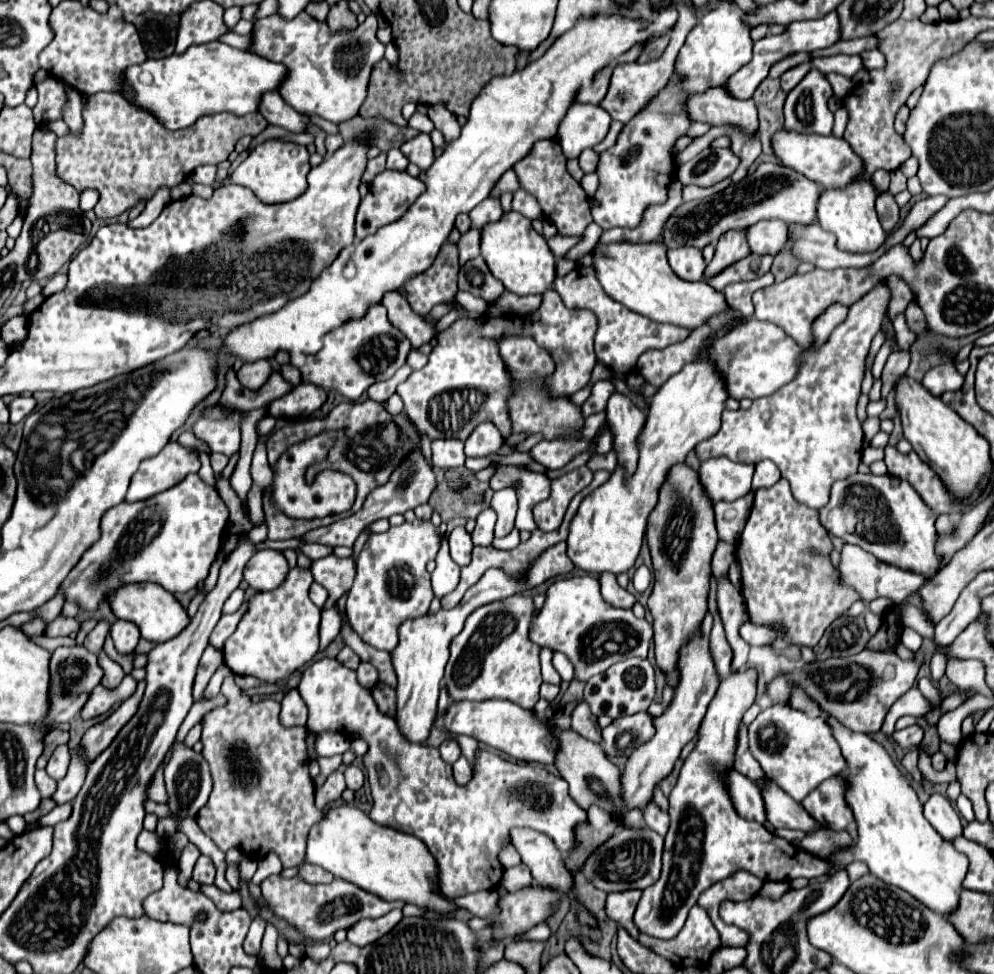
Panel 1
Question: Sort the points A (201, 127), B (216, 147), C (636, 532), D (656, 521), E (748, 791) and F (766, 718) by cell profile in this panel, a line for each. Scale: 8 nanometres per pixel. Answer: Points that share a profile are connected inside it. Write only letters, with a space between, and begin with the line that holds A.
A B
C
D
E
F

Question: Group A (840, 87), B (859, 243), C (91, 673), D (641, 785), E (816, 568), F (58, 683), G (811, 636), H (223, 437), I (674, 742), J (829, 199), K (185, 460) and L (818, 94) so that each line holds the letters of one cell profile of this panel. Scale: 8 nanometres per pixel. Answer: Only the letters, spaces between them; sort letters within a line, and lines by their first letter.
A
B J
C F
D I
E G
H
K
L

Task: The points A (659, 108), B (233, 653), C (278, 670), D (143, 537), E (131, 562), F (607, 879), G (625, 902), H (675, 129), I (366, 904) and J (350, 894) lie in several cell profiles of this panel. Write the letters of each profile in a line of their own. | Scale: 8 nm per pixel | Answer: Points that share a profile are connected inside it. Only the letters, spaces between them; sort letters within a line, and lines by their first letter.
A H
B C
D E
F
G
I J

